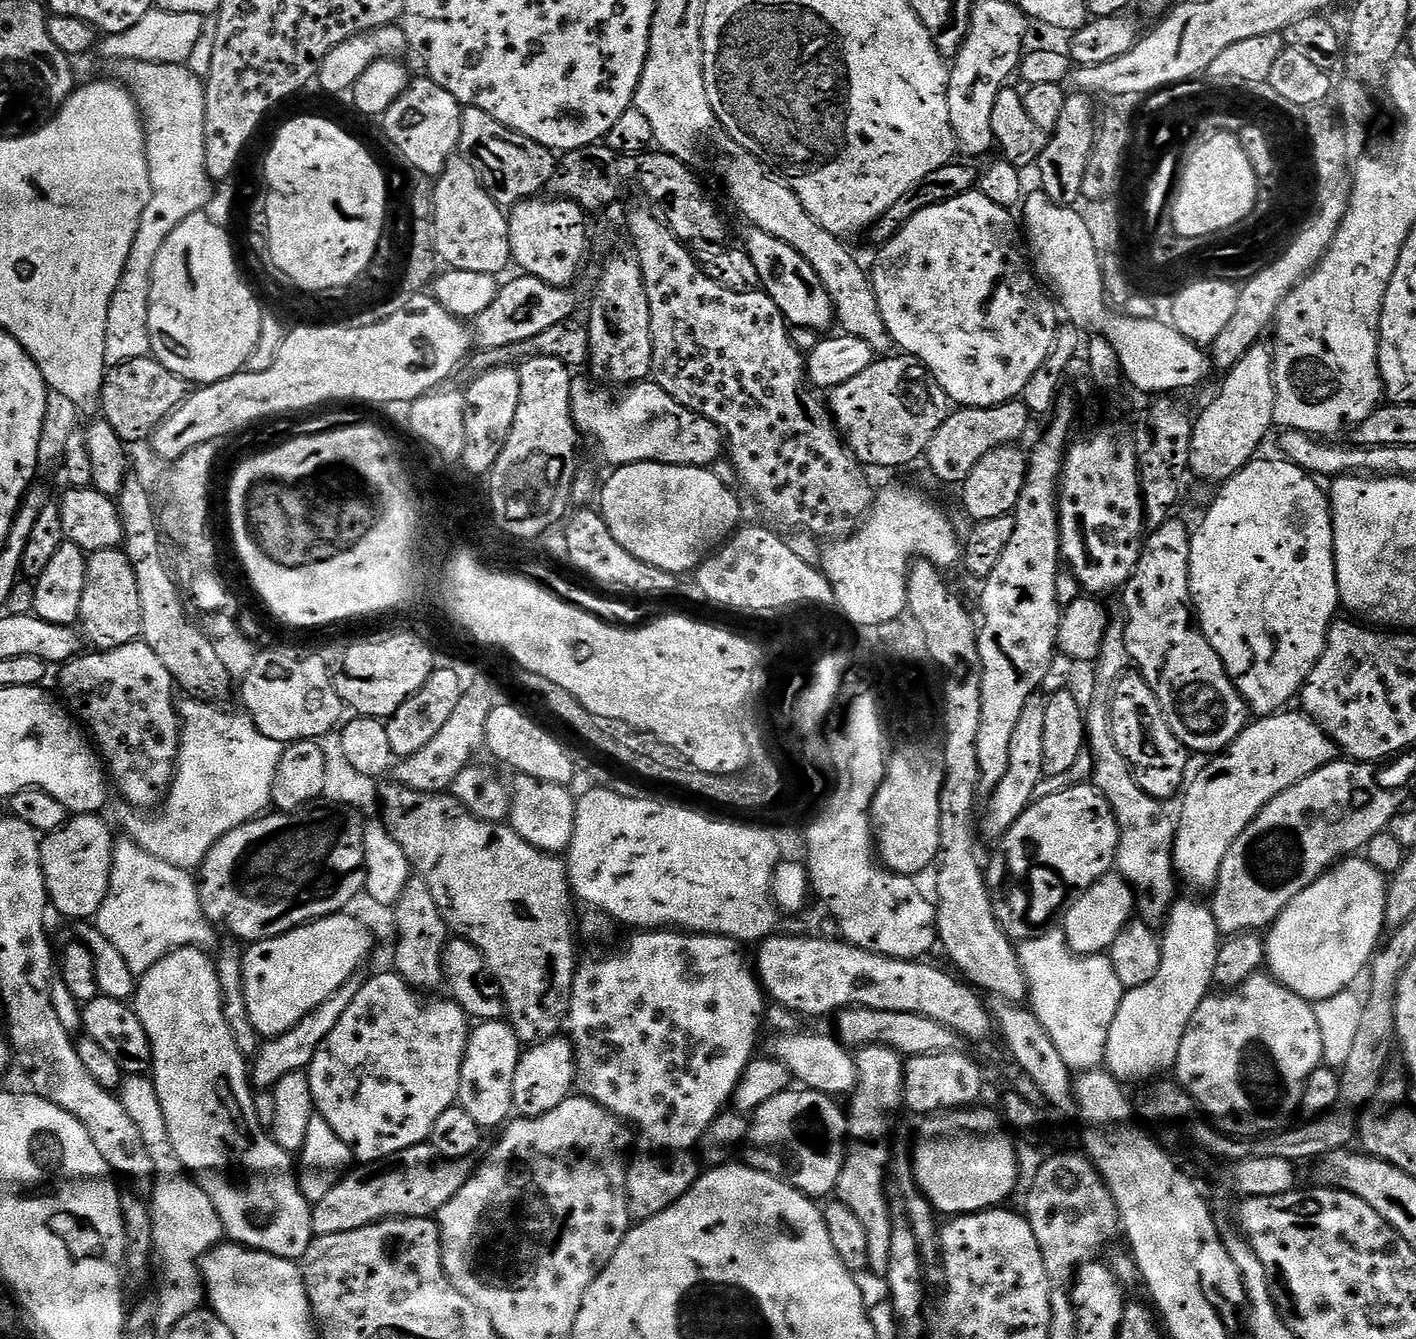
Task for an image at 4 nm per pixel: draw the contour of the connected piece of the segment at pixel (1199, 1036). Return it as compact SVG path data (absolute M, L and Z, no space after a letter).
M1257 974L1246 982L1242 982L1236 988L1229 988L1219 994L1209 994L1198 1006L1189 1025L1186 1026L1182 1036L1181 1046L1178 1049L1176 1065L1174 1067L1174 1079L1190 1093L1193 1101L1200 1104L1216 1120L1257 1120L1260 1124L1272 1124L1275 1120L1288 1120L1295 1112L1301 1111L1300 1103L1304 1097L1304 1087L1314 1074L1314 1070L1322 1064L1322 1033L1318 1030L1318 1022L1314 1019L1314 1007L1309 1001L1294 994L1286 986L1282 986L1271 974Z

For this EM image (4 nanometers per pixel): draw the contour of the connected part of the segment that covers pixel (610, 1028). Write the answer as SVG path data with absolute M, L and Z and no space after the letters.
M654 928L651 930L636 930L631 933L633 936L621 946L617 952L612 952L609 956L600 956L597 960L588 960L577 967L572 983L572 993L570 994L570 1006L568 1007L568 1019L566 1021L566 1032L572 1042L572 1048L576 1052L576 1083L575 1087L578 1089L579 1095L589 1096L594 1102L598 1102L606 1110L610 1110L616 1115L619 1120L627 1122L640 1131L640 1137L635 1137L634 1151L630 1156L630 1163L628 1164L628 1209L632 1215L633 1221L639 1222L641 1220L649 1220L654 1218L654 1214L662 1214L662 1210L666 1210L674 1202L678 1202L689 1190L694 1186L697 1176L701 1175L702 1168L698 1163L698 1145L702 1134L706 1134L706 1130L716 1121L716 1117L721 1112L729 1107L730 1101L736 1093L736 1087L740 1084L742 1074L746 1070L746 1066L757 1055L756 1049L756 1035L760 1032L760 1023L764 1020L764 1000L766 1001L766 993L753 969L750 967L750 960L740 953L741 945L737 941L732 940L728 936L705 936L702 932L685 932L683 930L669 930L668 928Z

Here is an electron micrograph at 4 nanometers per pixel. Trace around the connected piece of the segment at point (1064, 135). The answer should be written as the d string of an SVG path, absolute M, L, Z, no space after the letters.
M1076 94L1068 99L1062 108L1062 118L1058 126L1048 137L1046 150L1040 155L1038 169L1043 192L1056 204L1075 205L1081 199L1082 178L1086 178L1086 166L1090 154L1096 145L1098 131L1098 112L1092 105L1093 97L1088 94Z

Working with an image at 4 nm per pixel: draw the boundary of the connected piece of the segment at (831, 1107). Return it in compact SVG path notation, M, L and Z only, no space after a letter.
M789 1090L762 1102L750 1116L748 1139L749 1168L779 1176L809 1198L828 1198L836 1191L838 1174L848 1140L848 1118L835 1099L822 1092Z

